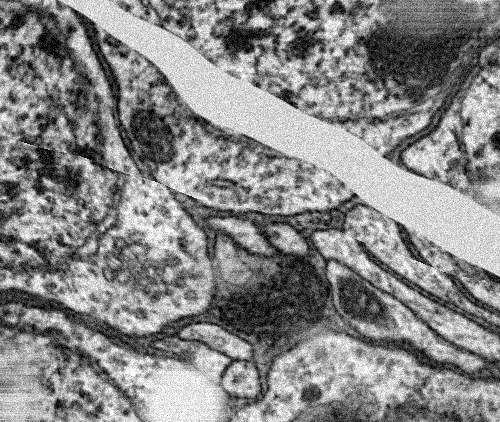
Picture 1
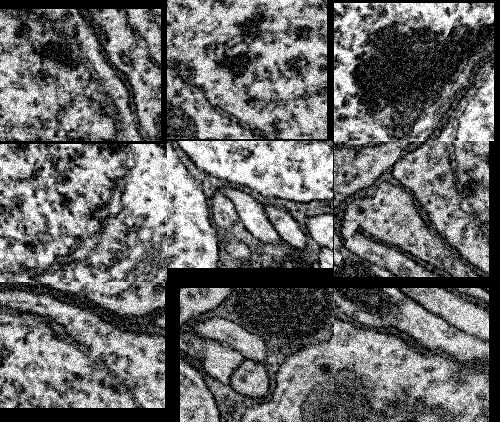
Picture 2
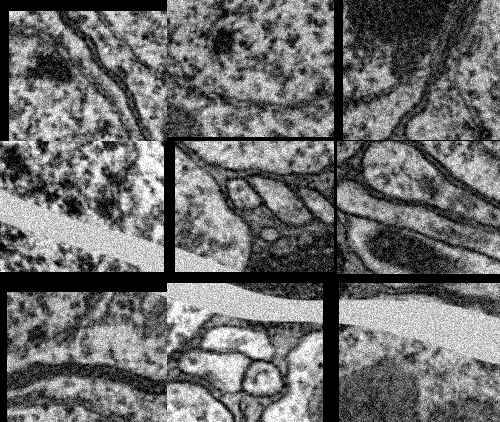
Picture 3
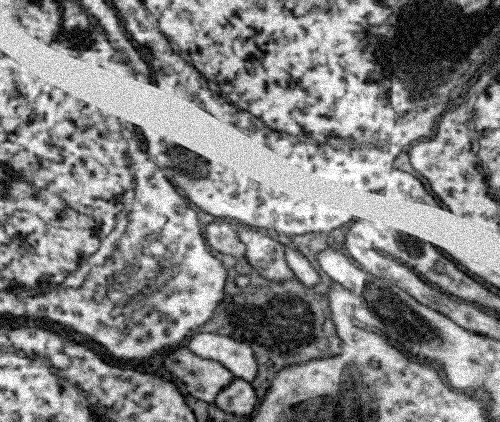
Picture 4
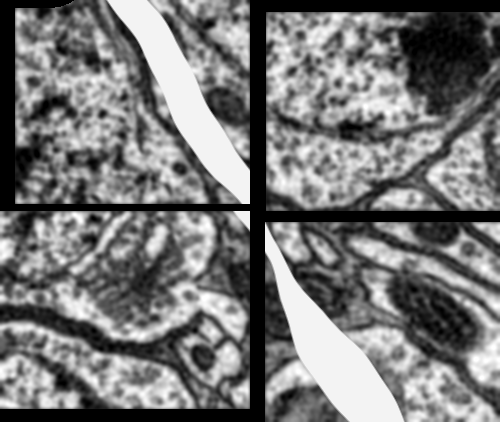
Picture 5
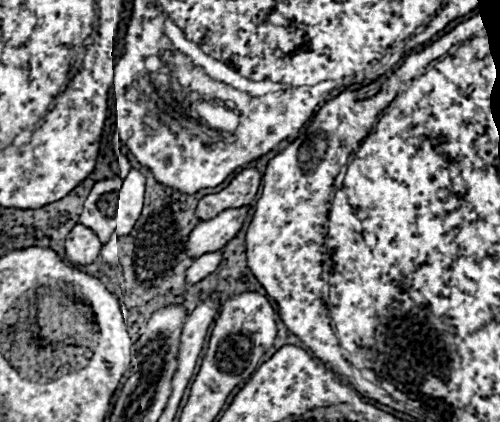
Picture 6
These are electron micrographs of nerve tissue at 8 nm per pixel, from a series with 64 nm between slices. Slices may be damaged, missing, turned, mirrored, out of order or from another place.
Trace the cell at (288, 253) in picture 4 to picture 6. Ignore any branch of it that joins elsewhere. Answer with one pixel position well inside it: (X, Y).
(203, 265)

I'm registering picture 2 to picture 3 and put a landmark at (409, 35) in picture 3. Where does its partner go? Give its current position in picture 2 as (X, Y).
(413, 100)

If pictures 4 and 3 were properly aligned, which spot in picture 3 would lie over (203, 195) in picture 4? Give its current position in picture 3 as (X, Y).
(215, 153)

